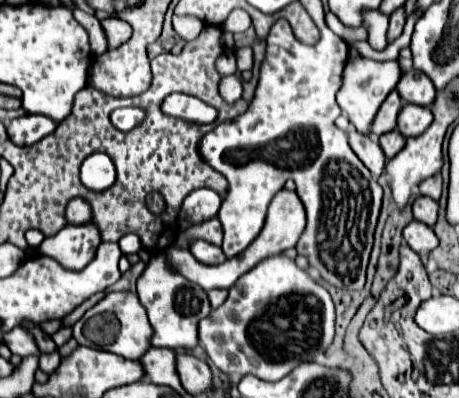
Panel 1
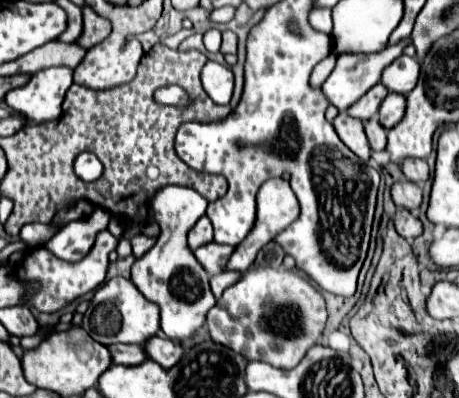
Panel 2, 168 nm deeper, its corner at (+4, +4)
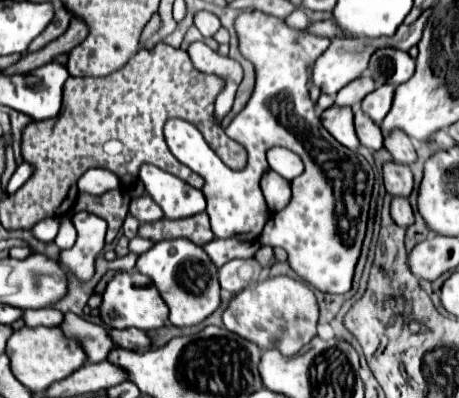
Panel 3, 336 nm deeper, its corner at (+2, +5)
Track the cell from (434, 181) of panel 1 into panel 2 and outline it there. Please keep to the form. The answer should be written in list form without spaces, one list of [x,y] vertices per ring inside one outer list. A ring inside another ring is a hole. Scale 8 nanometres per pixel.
[[[406,159],[402,163],[402,173],[412,183],[424,183],[430,177],[430,169],[424,159]]]

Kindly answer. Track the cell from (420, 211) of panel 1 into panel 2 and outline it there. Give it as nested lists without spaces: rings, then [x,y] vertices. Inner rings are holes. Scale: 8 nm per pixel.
[[[400,181],[392,187],[392,199],[396,207],[408,209],[408,211],[418,211],[422,205],[422,189],[416,183]]]

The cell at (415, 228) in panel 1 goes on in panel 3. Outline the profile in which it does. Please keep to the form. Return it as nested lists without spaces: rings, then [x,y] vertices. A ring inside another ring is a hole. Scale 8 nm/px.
[[[402,196],[392,198],[390,214],[392,214],[394,222],[398,222],[398,226],[402,226],[402,228],[406,228],[406,226],[410,226],[410,222],[414,222],[414,214],[412,214],[408,198],[402,198]]]

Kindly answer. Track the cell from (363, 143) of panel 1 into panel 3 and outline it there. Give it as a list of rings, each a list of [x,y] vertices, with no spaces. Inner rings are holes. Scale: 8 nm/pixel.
[[[330,106],[322,112],[322,126],[346,148],[356,150],[360,146],[358,136],[354,134],[354,114],[348,106]]]

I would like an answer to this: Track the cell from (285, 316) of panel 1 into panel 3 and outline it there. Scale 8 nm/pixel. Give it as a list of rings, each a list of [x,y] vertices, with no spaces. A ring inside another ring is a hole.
[[[276,276],[250,284],[242,292],[238,292],[226,308],[222,320],[224,326],[234,334],[258,344],[264,350],[276,348],[282,354],[296,354],[316,336],[318,304],[314,292],[302,280]]]

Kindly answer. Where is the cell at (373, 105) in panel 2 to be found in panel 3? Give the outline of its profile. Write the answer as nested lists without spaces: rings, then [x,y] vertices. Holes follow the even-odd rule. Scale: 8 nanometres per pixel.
[[[362,74],[360,78],[352,80],[352,82],[346,84],[344,88],[340,88],[340,92],[336,94],[334,102],[336,102],[338,106],[354,106],[354,104],[358,104],[366,94],[370,94],[370,90],[374,90],[374,88],[376,88],[376,86],[374,86],[372,78],[370,78],[368,74]]]

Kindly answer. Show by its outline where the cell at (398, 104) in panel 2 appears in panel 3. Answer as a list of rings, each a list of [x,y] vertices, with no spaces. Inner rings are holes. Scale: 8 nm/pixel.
[[[382,84],[376,90],[372,90],[370,94],[364,96],[364,100],[360,102],[360,108],[364,110],[364,114],[368,114],[376,124],[380,124],[384,120],[384,116],[388,114],[390,106],[392,106],[392,98],[394,98],[394,86],[390,84]]]

